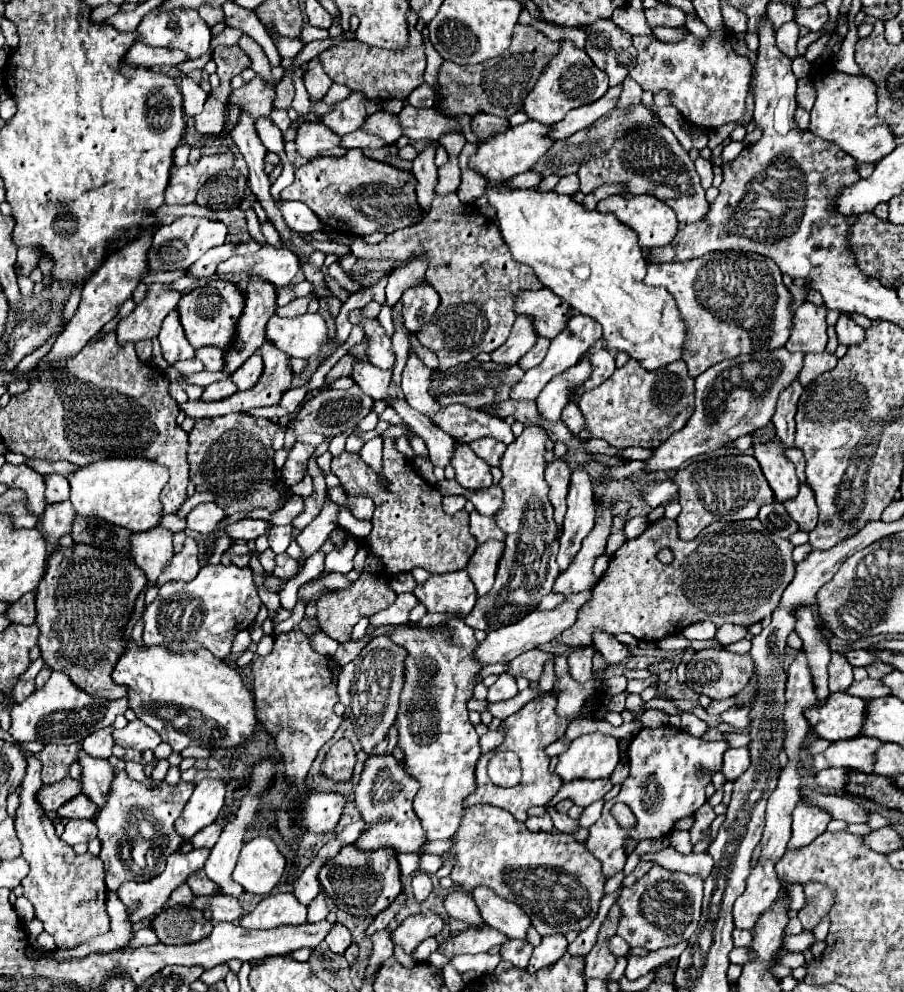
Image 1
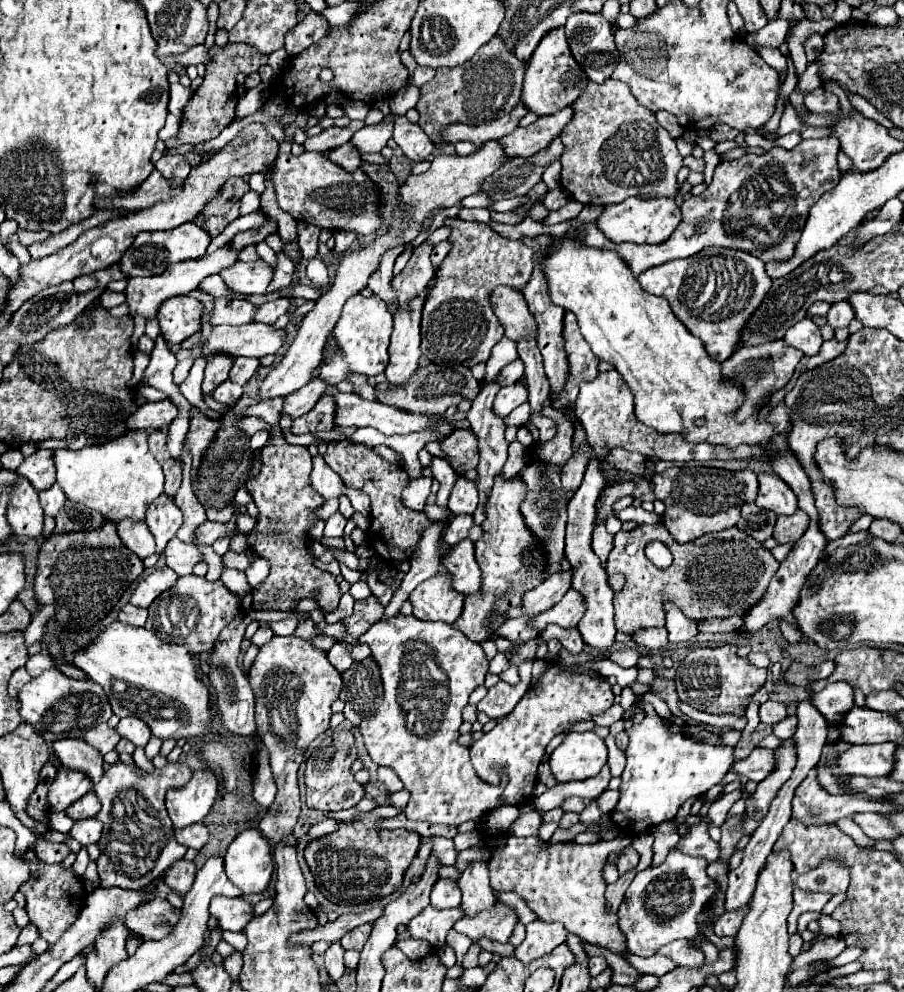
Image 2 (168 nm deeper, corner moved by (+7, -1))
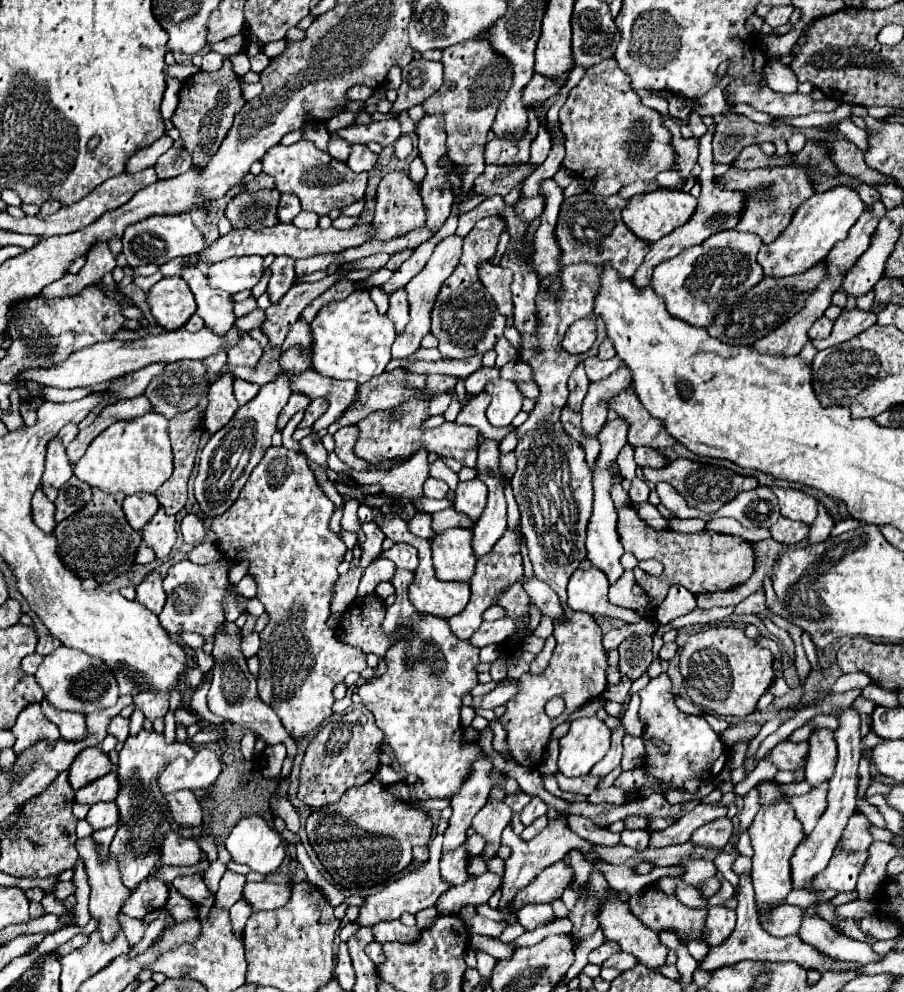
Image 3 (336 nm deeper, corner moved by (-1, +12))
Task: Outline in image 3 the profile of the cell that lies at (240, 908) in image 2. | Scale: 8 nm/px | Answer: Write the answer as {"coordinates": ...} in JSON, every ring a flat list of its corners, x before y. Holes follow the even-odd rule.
{"coordinates":[[246,883,244,899,254,909,278,909,288,903,292,885,278,883]]}

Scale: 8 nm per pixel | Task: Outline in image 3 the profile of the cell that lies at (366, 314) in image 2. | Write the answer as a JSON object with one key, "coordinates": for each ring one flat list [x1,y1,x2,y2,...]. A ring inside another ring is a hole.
{"coordinates":[[360,289,344,301,332,301,320,307,316,319,310,323,314,369,326,377,340,381,366,383,380,375,390,361,390,347,396,339,392,321,376,311,370,293]]}

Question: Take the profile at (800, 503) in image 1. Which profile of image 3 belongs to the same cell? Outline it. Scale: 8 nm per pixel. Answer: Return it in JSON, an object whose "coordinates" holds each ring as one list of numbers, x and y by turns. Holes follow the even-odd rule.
{"coordinates":[[780,517,772,527,770,527,770,537,782,545,794,545,800,543,802,539,808,537,808,527,798,521,790,521,786,517]]}

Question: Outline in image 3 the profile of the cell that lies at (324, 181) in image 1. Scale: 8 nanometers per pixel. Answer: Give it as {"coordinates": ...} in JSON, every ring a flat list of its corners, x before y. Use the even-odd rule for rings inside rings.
{"coordinates":[[298,141,294,145,274,145,266,157,262,157,262,171,276,179,280,193,294,193,302,201,302,209,318,215,328,215,332,209,344,209,354,201,360,201,366,191,368,173,354,173,346,163,332,159,328,153,318,151,310,141]]}

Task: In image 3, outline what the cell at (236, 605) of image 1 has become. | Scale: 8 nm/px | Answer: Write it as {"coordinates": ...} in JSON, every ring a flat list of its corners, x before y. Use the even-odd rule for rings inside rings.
{"coordinates":[[188,559,172,565,164,577,164,589,166,589,166,605,160,615,160,625,170,635,180,635,182,631,196,631,202,637,212,637,220,623,224,623,224,611,222,611,222,597,226,593,228,585,228,567,222,561,208,563,208,565,196,565]]}

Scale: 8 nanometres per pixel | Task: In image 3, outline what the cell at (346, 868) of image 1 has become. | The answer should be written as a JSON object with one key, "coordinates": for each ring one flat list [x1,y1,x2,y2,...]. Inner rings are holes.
{"coordinates":[[378,779,348,789,336,803,316,809,306,819,306,833,324,869,342,889,368,889,386,883,412,861,412,847,428,845,432,819,420,807,398,799]]}

